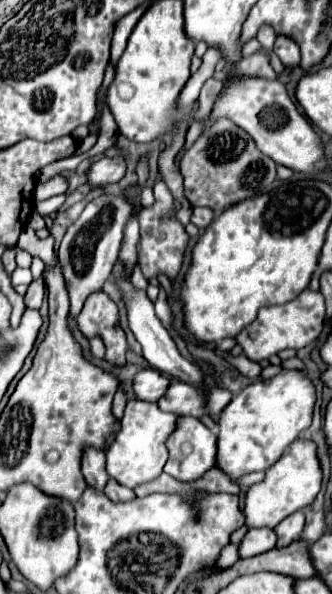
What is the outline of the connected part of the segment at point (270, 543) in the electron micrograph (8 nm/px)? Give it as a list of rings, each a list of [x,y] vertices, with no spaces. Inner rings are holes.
[[[250,528],[240,542],[240,558],[250,558],[268,552],[276,546],[276,532],[270,528]]]

